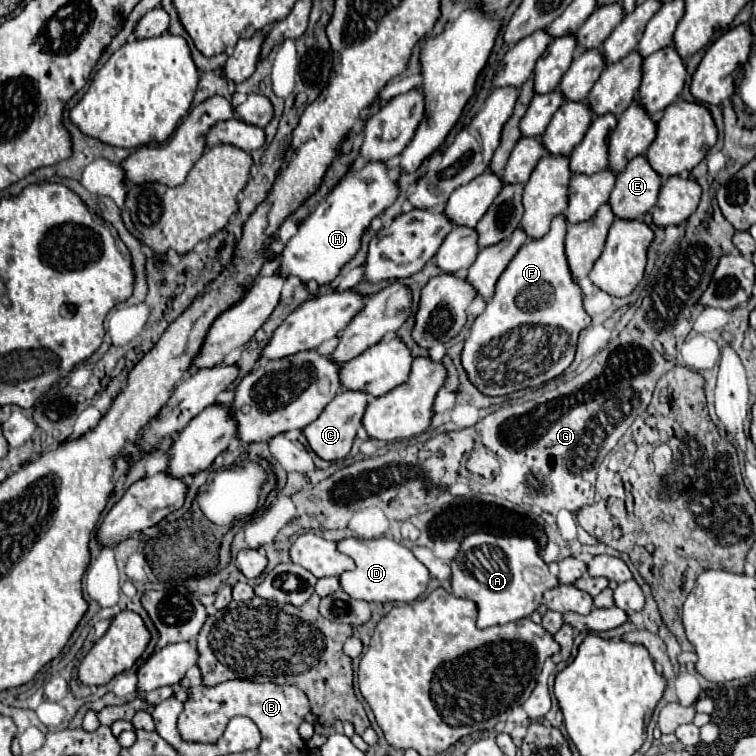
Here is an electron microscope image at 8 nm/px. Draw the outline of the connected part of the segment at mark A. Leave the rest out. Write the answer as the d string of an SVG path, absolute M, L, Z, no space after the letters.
M474 532L464 538L458 554L450 562L452 594L470 598L478 606L478 628L516 622L530 616L542 602L542 594L558 586L558 578L550 574L538 556L536 542L530 538L500 538L486 532Z

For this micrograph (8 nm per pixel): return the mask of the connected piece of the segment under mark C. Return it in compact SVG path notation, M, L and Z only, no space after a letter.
M344 388L326 408L324 412L304 428L304 436L310 444L310 448L324 460L336 460L348 456L352 442L356 438L358 428L362 426L362 416L368 406L368 394L362 390L348 390Z

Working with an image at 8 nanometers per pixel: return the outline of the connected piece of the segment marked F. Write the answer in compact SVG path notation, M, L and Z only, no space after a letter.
M556 216L548 234L522 244L500 276L496 294L472 324L462 366L472 384L488 396L504 396L560 376L574 360L580 332L592 324L564 254L566 226L566 216Z

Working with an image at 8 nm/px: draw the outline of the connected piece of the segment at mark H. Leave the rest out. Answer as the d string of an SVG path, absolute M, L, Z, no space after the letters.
M368 162L360 170L344 176L336 188L318 204L318 208L300 224L296 236L282 250L282 264L278 274L298 276L302 282L316 280L318 284L332 282L344 264L348 264L360 250L362 234L368 230L372 218L384 212L398 198L398 182L388 174L384 162Z

